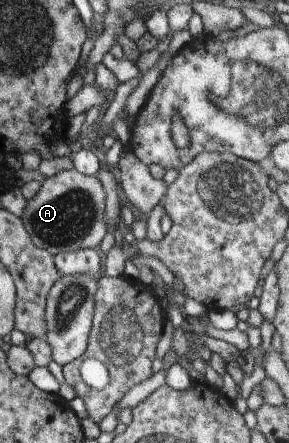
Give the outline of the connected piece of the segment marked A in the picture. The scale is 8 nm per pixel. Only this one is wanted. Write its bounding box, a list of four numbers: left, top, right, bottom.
[20,167,105,256]

